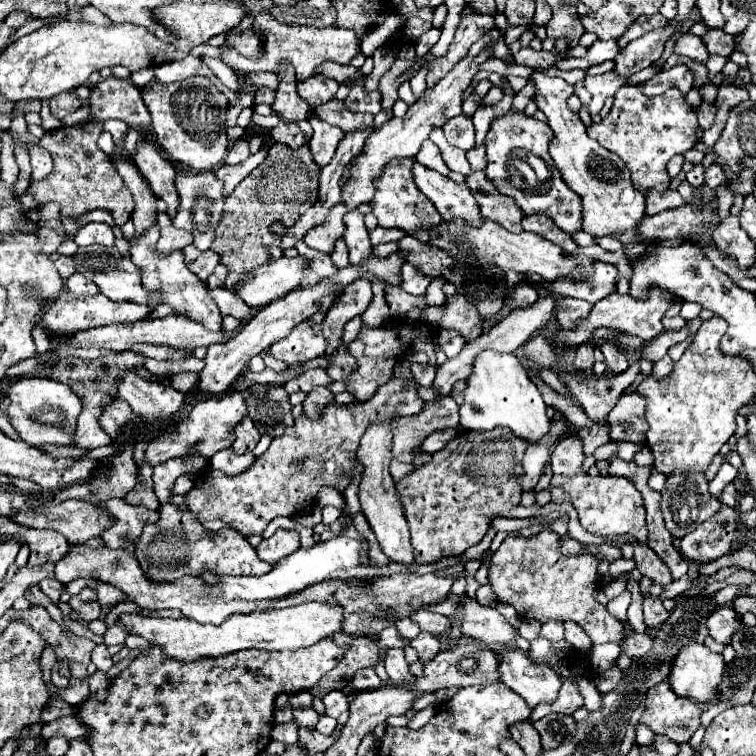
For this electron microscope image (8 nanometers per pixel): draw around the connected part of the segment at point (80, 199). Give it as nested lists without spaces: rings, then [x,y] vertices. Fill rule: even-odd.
[[[87,121],[87,123],[73,125],[73,127],[55,129],[53,133],[45,133],[41,137],[39,145],[51,153],[55,167],[49,173],[49,177],[35,183],[31,191],[35,193],[35,199],[41,205],[45,205],[49,201],[61,203],[63,217],[75,219],[93,209],[107,209],[113,215],[115,225],[121,227],[123,223],[127,223],[131,219],[133,199],[131,199],[131,193],[125,187],[121,175],[111,165],[109,155],[101,153],[101,149],[97,147],[99,131],[101,131],[99,125]]]

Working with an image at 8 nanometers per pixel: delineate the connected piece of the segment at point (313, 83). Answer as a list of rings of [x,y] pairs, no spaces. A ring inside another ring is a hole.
[[[321,75],[309,77],[307,81],[297,81],[299,95],[313,107],[323,105],[329,99],[333,99],[337,89],[339,89],[339,85],[333,79],[327,79],[327,77],[321,77]]]

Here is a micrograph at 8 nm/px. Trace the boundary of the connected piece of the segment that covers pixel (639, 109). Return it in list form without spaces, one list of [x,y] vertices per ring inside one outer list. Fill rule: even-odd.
[[[627,85],[615,93],[615,103],[609,115],[601,123],[593,123],[587,133],[605,149],[617,153],[631,171],[635,189],[647,193],[649,189],[669,189],[671,177],[667,173],[667,163],[677,153],[685,153],[695,145],[695,129],[697,115],[685,103],[685,97],[679,89],[671,87],[661,95],[647,97],[643,95],[641,85]]]

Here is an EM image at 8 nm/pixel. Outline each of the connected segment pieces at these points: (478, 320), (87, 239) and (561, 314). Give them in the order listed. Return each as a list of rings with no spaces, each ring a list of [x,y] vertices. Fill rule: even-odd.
[[[457,295],[445,301],[445,315],[441,317],[439,327],[455,329],[467,341],[473,341],[483,333],[483,317],[473,303],[469,303],[463,295]]]
[[[89,223],[83,229],[79,229],[73,237],[73,241],[79,247],[87,247],[91,243],[101,243],[101,245],[113,245],[115,235],[107,223]]]
[[[561,297],[557,301],[557,307],[555,307],[555,317],[559,321],[561,327],[565,329],[573,329],[581,319],[585,319],[591,311],[591,303],[587,301],[577,301],[577,299],[567,299],[567,297]]]

